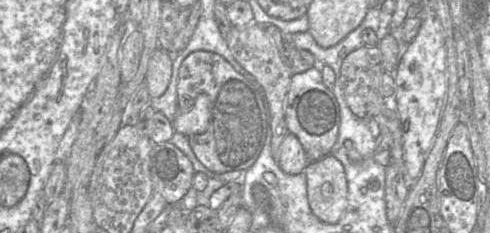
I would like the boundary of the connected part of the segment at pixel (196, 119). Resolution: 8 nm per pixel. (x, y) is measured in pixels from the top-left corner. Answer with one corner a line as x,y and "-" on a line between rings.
199,94
193,108
188,113
181,113
178,108
177,115
172,122
175,132
187,137
204,133
209,125
210,100
206,94

